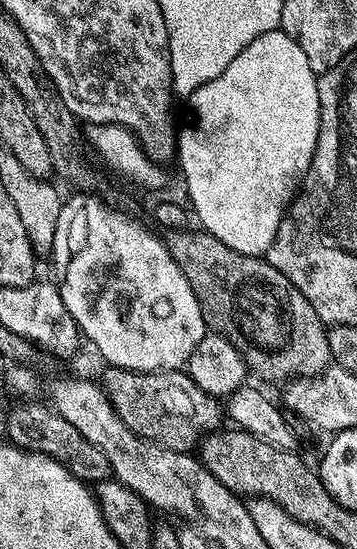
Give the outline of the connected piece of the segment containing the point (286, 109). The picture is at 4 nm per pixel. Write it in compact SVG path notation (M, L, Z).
M265 30L262 36L250 40L234 60L230 60L230 65L222 72L222 76L214 76L202 88L198 88L194 93L187 95L188 102L188 123L178 130L176 139L175 157L180 158L180 170L184 173L184 186L188 189L188 198L191 213L194 215L201 227L213 234L226 248L234 248L234 252L243 254L254 254L257 256L267 255L270 244L278 232L278 224L284 219L288 206L296 197L297 190L300 189L301 182L304 181L306 172L312 163L314 148L318 144L318 128L320 127L320 105L318 104L318 84L316 83L318 75L310 68L310 60L306 60L306 52L298 48L298 44L288 35L285 30Z

